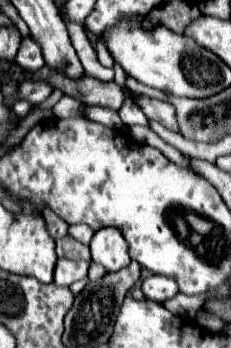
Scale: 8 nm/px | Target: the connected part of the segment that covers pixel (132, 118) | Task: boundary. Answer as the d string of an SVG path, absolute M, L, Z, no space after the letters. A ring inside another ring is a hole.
M126 101L124 107L118 111L118 115L120 115L122 123L128 125L128 127L134 127L134 125L150 127L150 121L146 119L146 115L144 115L136 105L132 105L132 103L128 103L128 101Z

